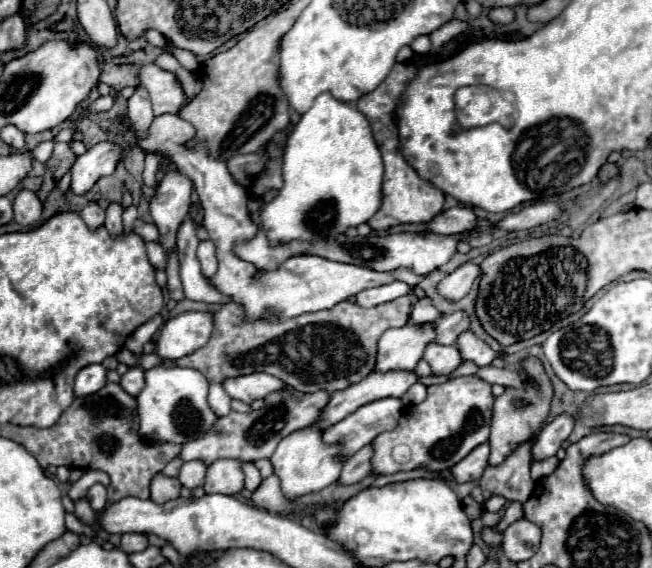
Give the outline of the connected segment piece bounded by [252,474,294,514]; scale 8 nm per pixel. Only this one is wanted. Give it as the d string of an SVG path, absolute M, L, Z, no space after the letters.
M274 474L258 486L258 490L252 494L252 502L254 502L254 506L264 508L272 514L282 514L282 512L288 512L294 508L292 500L284 498L284 494L280 490L280 482Z

